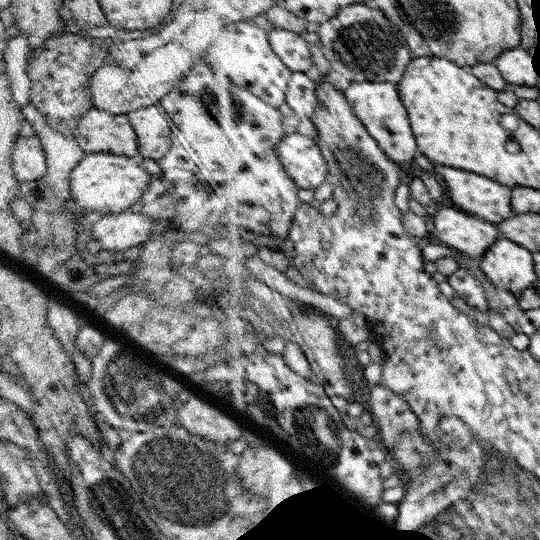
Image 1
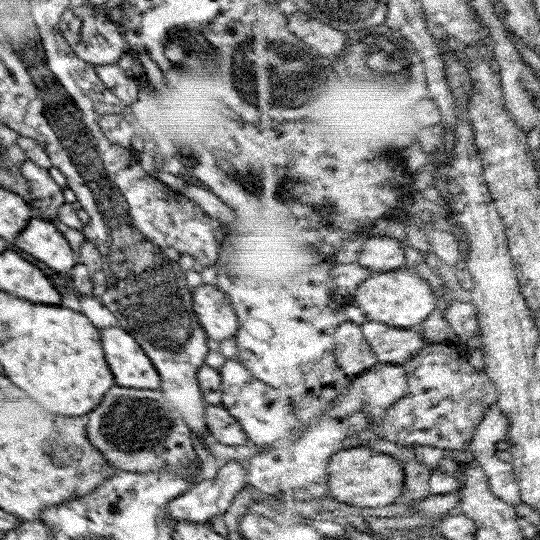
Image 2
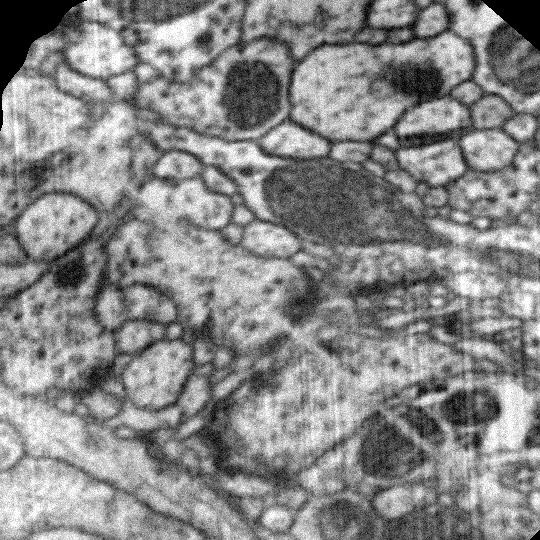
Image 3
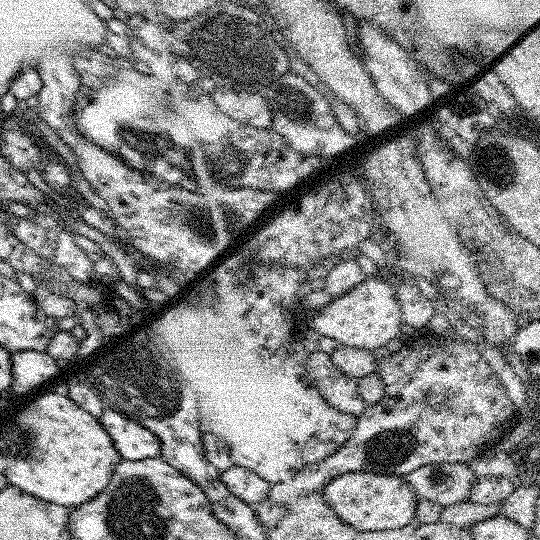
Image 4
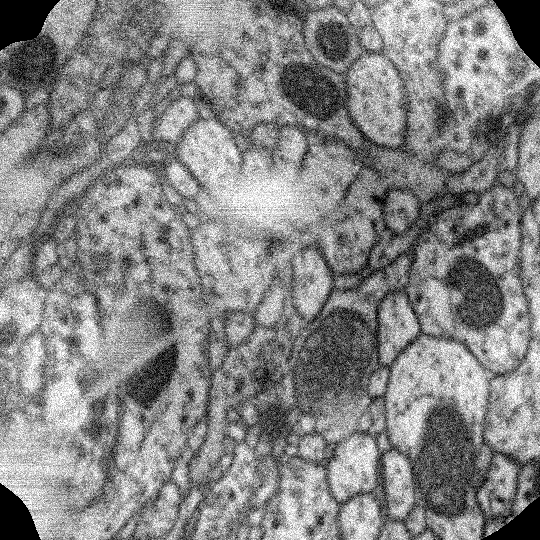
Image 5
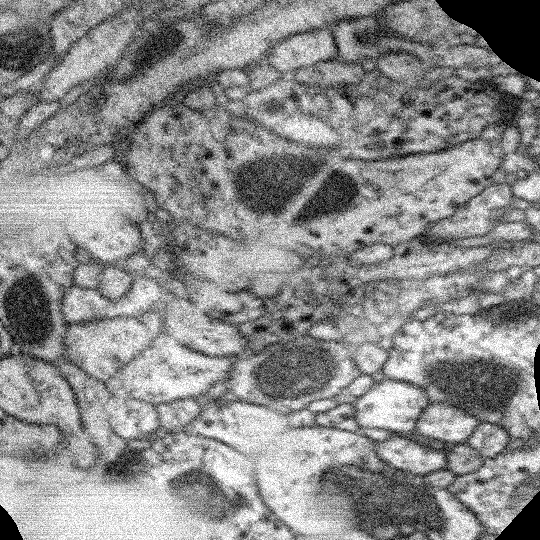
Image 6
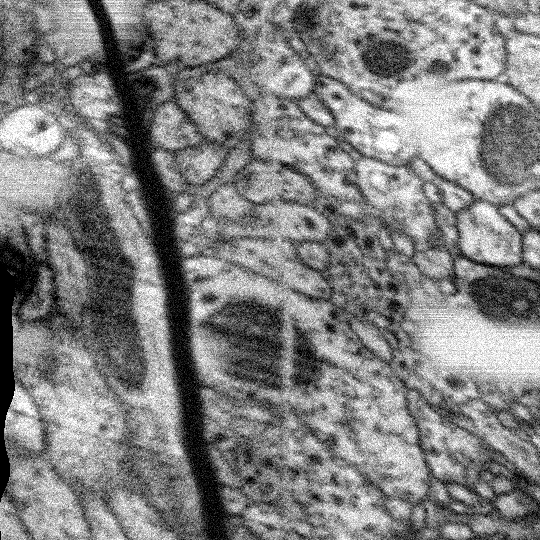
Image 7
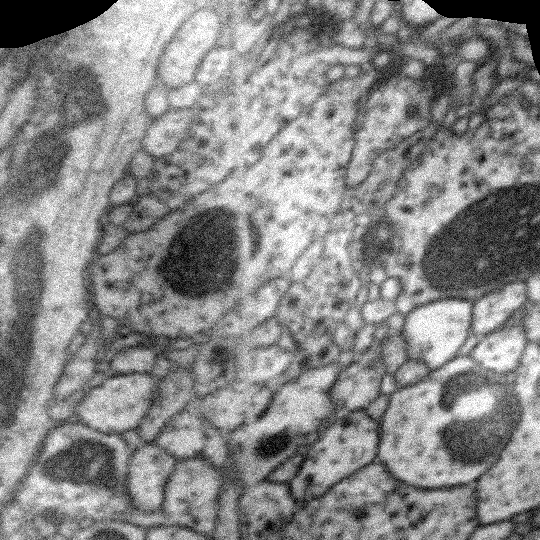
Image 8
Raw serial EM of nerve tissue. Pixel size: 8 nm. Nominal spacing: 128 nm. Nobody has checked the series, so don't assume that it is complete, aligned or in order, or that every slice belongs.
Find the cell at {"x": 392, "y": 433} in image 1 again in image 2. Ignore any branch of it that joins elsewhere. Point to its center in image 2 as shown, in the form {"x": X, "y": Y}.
{"x": 113, "y": 77}

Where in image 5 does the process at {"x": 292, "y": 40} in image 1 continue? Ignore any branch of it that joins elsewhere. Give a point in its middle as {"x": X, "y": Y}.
{"x": 401, "y": 208}

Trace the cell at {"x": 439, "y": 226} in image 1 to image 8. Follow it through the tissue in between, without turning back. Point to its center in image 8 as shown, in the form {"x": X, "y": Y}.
{"x": 432, "y": 332}

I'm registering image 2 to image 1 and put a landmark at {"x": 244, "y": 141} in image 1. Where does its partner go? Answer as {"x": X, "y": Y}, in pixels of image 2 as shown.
{"x": 261, "y": 333}

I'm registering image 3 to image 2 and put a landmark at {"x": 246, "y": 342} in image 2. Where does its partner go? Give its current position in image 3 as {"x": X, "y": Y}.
{"x": 232, "y": 236}

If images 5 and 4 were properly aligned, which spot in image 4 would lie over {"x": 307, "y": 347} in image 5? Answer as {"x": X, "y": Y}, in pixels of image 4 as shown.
{"x": 152, "y": 347}

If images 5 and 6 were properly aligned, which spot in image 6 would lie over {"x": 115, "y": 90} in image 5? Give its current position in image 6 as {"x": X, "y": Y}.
{"x": 53, "y": 126}

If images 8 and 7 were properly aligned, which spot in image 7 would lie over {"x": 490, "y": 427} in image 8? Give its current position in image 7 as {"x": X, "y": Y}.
{"x": 526, "y": 130}

